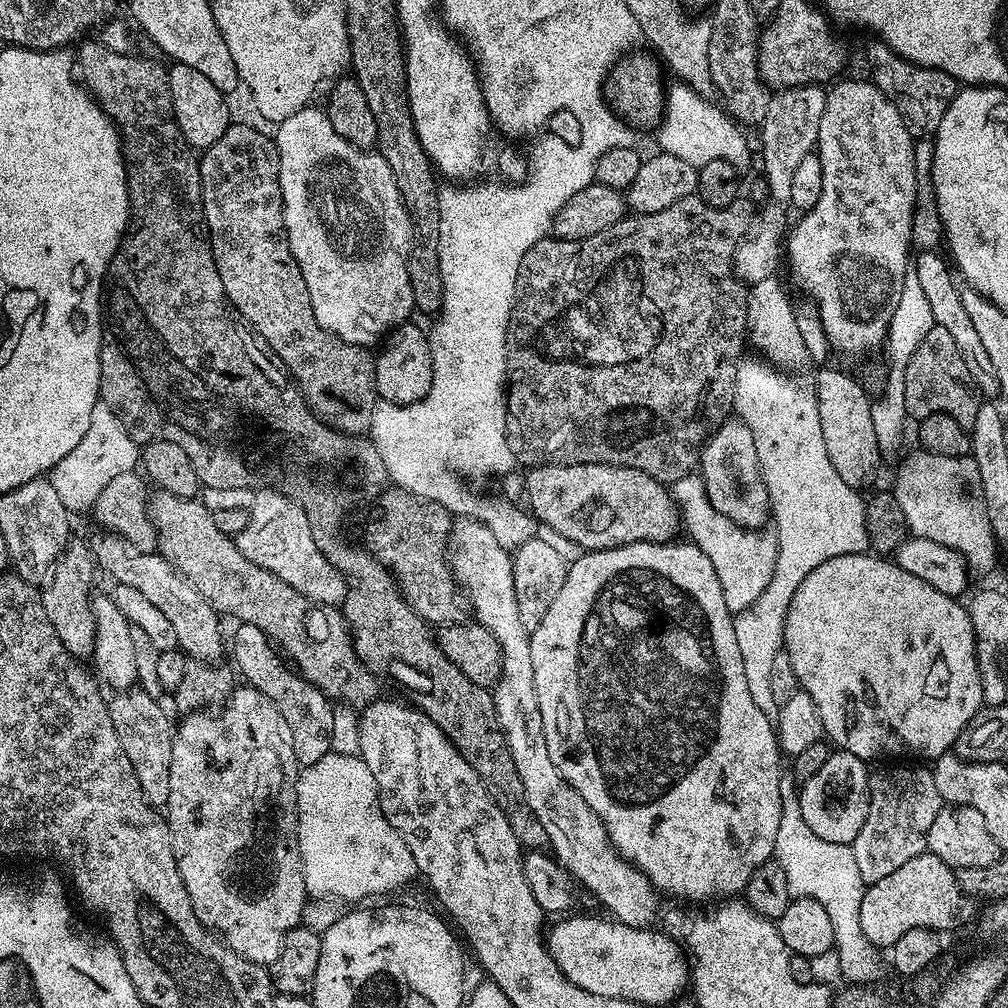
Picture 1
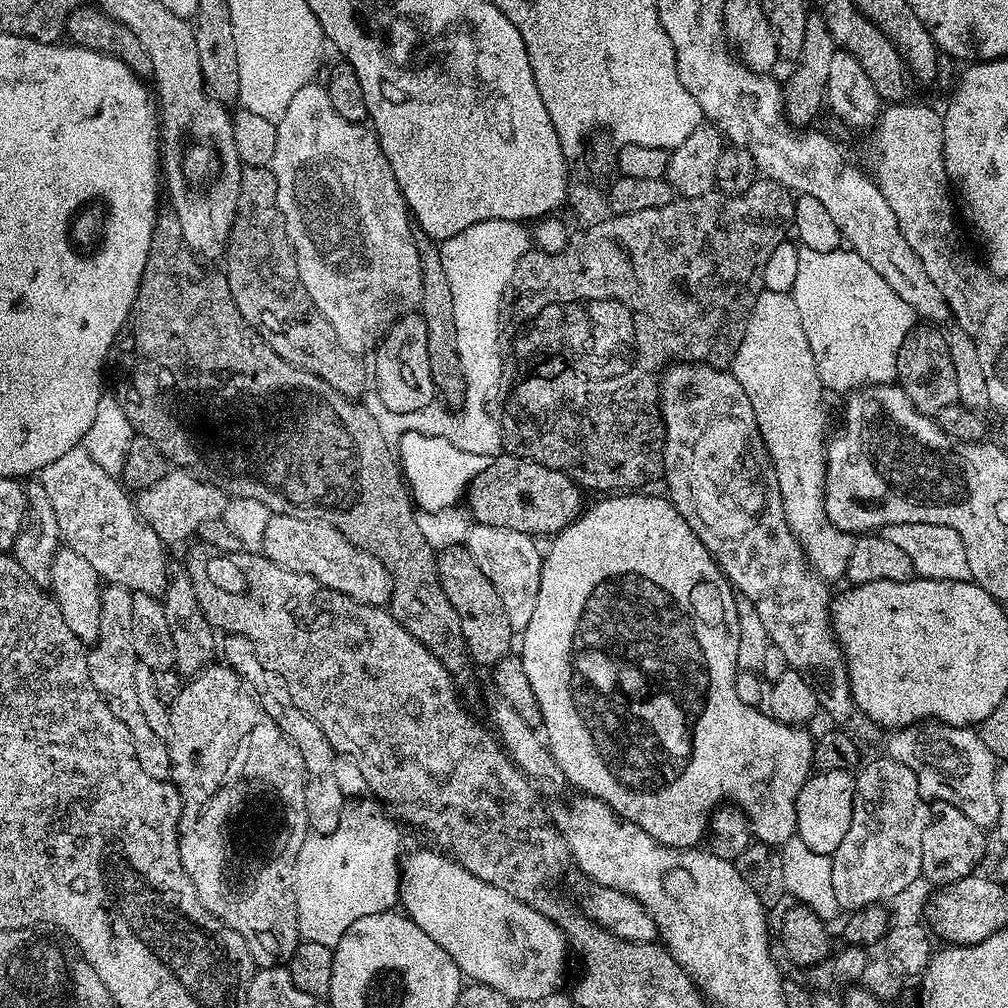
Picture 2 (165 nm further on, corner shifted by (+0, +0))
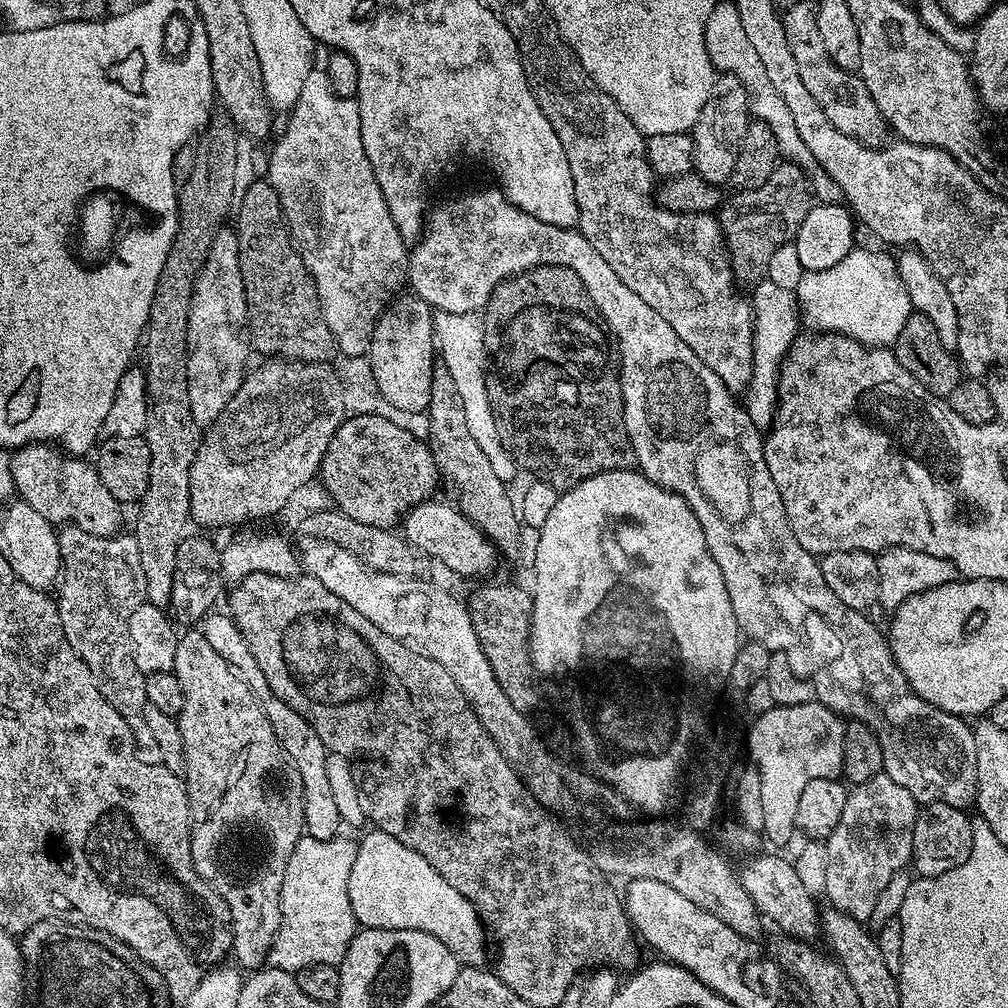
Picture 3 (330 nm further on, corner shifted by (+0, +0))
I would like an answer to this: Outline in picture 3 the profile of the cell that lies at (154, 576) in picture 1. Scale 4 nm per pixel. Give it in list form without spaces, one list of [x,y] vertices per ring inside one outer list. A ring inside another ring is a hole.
[[[48,442],[25,444],[23,448],[15,449],[10,459],[16,496],[38,510],[38,514],[53,526],[72,525],[98,536],[114,536],[121,531],[122,506],[114,494],[102,486],[95,463],[88,461],[87,464],[87,459],[65,454]]]

